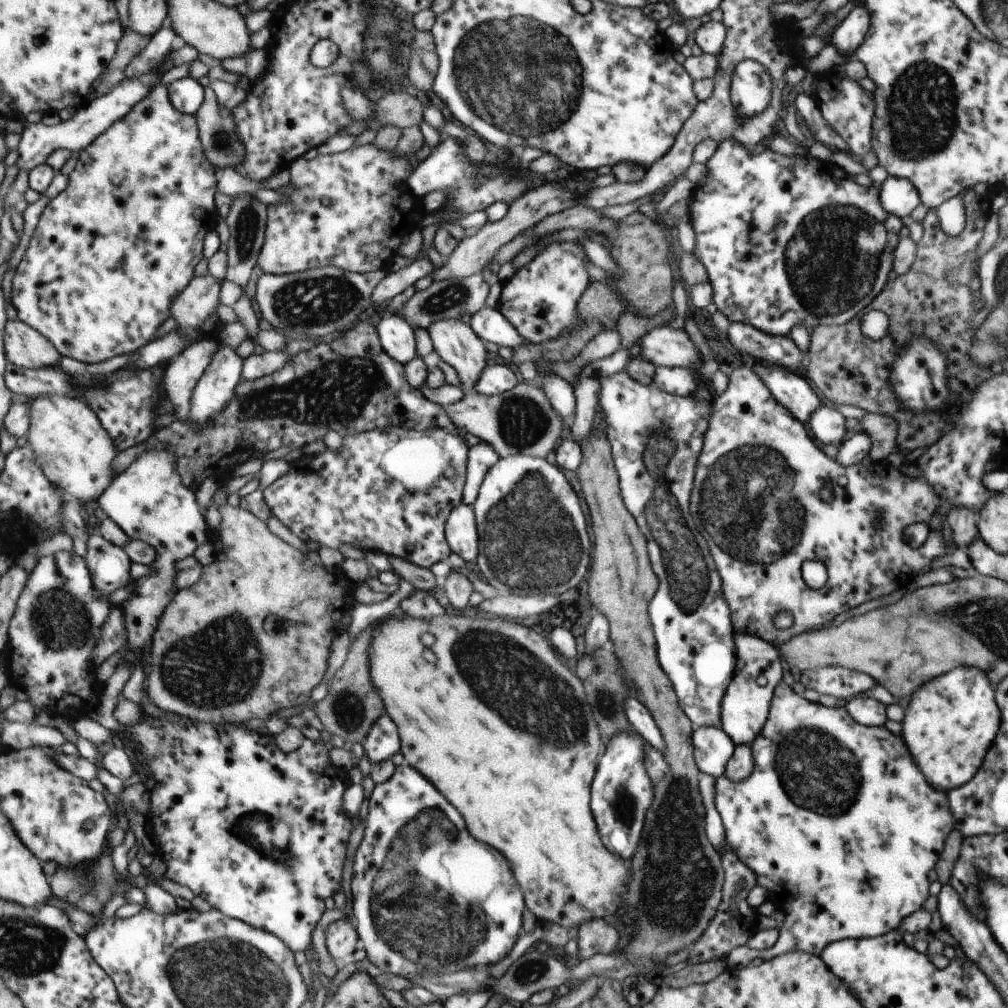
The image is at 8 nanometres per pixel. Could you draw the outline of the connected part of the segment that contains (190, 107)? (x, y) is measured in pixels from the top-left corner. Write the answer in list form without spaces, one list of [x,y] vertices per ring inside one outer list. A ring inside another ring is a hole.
[[[184,77],[173,81],[167,87],[175,108],[185,114],[197,114],[197,110],[205,102],[207,88],[201,86],[197,79]]]

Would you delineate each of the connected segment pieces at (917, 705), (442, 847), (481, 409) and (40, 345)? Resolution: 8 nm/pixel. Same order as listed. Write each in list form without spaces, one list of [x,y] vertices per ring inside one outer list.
[[[959,666],[928,682],[904,702],[899,736],[905,740],[904,744],[909,744],[912,760],[921,764],[921,772],[929,776],[929,784],[945,792],[967,783],[979,770],[997,734],[999,710],[993,700],[993,688],[977,668]]]
[[[405,763],[397,764],[389,779],[377,783],[368,799],[368,814],[364,823],[363,837],[353,856],[351,891],[352,913],[357,922],[355,928],[358,942],[363,945],[362,949],[366,952],[367,959],[381,972],[389,972],[389,974],[402,977],[408,974],[441,974],[461,972],[463,969],[470,968],[486,970],[493,968],[493,964],[499,962],[511,950],[511,946],[519,934],[519,928],[521,928],[519,920],[521,920],[523,908],[526,907],[523,906],[520,885],[513,880],[507,860],[497,850],[471,838],[465,830],[461,814],[427,782],[426,777]]]
[[[527,382],[517,383],[511,390],[498,395],[482,395],[471,390],[465,392],[456,403],[445,405],[442,408],[445,416],[449,417],[459,432],[473,434],[475,438],[479,438],[479,442],[487,443],[499,457],[527,455],[545,459],[549,452],[553,452],[557,446],[557,438],[564,436],[566,429],[566,422],[553,410],[544,392],[539,387],[529,386]]]
[[[21,319],[8,320],[5,346],[8,360],[23,368],[56,367],[62,356],[42,332]]]

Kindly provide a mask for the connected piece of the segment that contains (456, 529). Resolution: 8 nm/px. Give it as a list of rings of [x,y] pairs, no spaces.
[[[463,502],[449,514],[444,524],[444,536],[448,547],[464,562],[477,558],[477,529],[472,505]]]

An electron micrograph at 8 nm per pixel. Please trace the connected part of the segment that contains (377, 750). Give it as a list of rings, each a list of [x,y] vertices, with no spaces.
[[[381,714],[380,718],[372,724],[372,728],[368,731],[367,738],[361,742],[361,746],[370,763],[391,759],[400,752],[397,728],[387,714]]]

